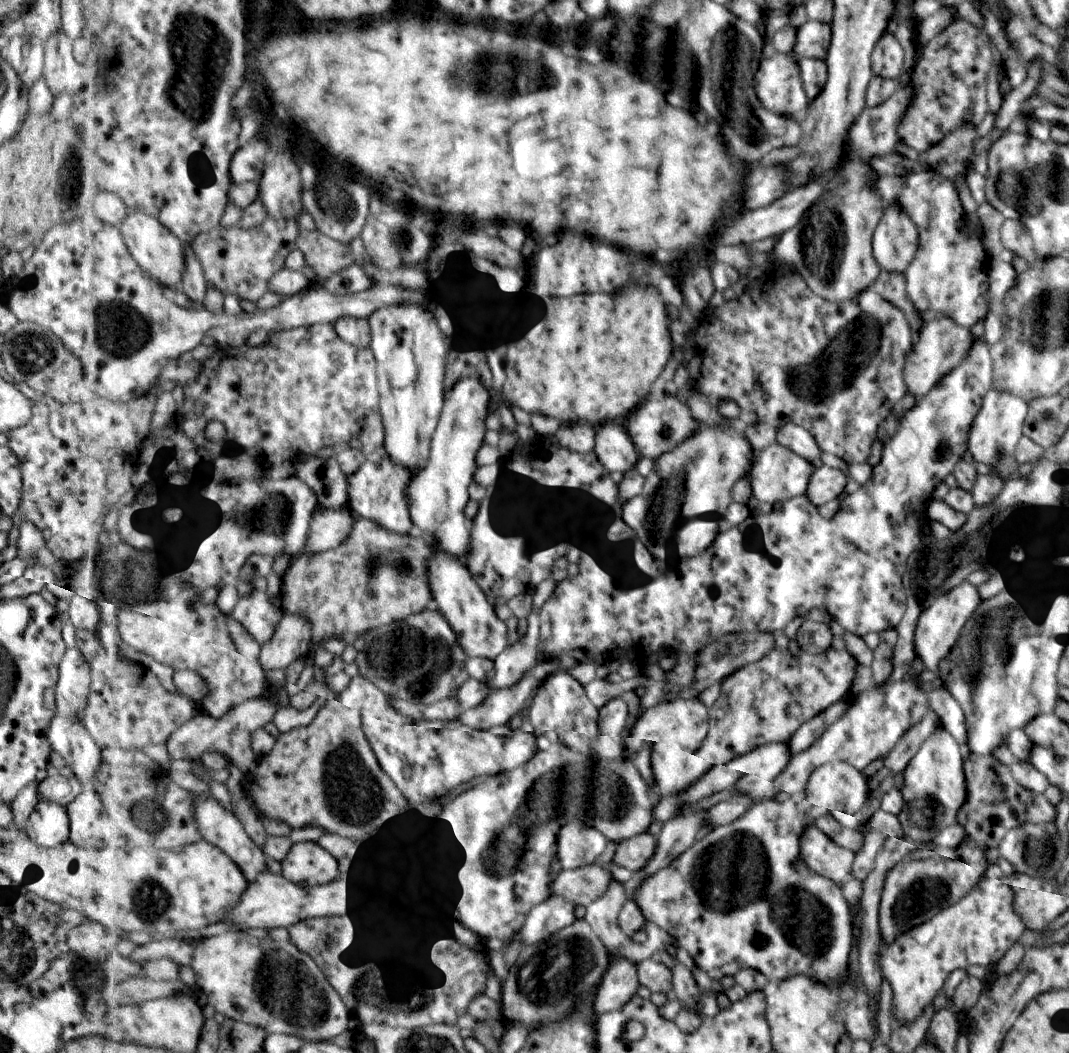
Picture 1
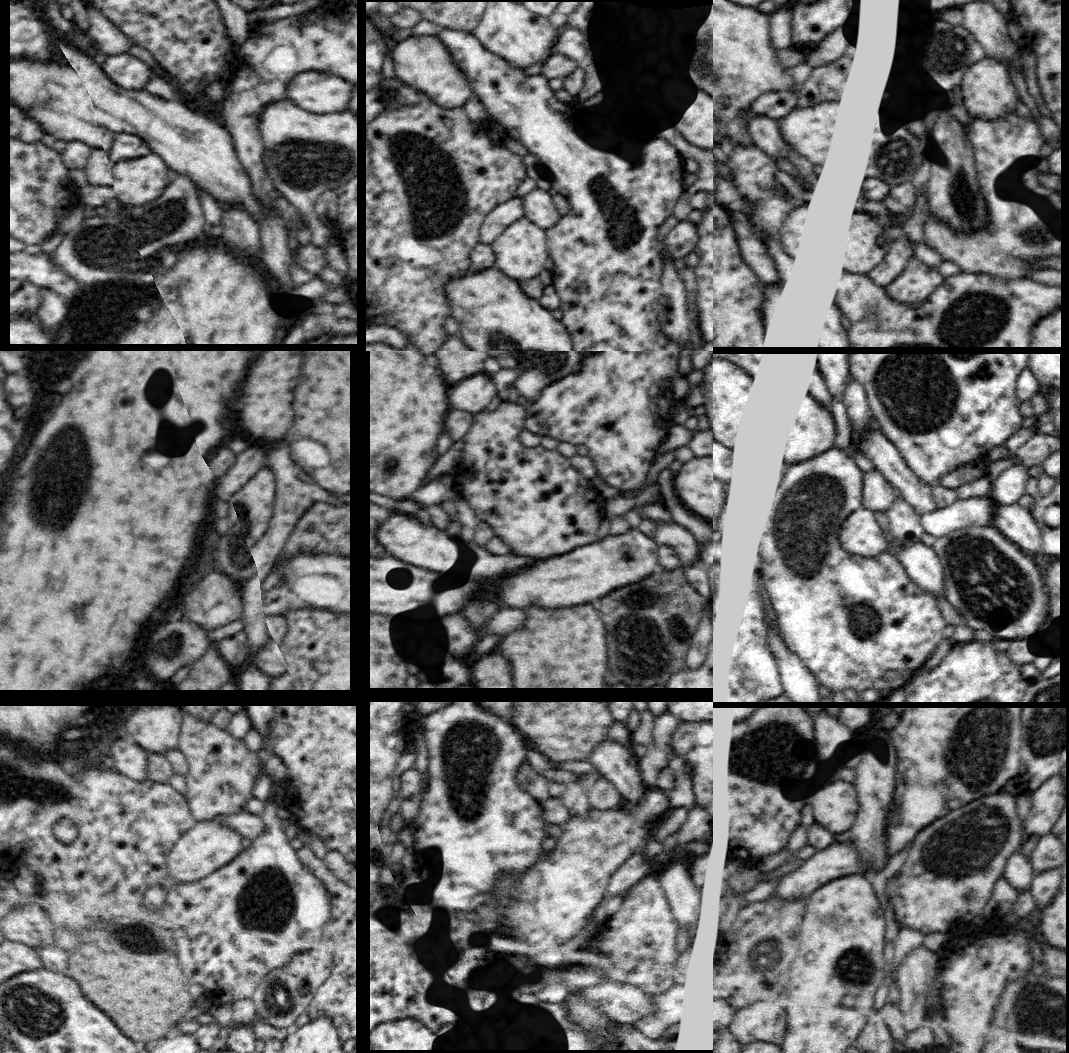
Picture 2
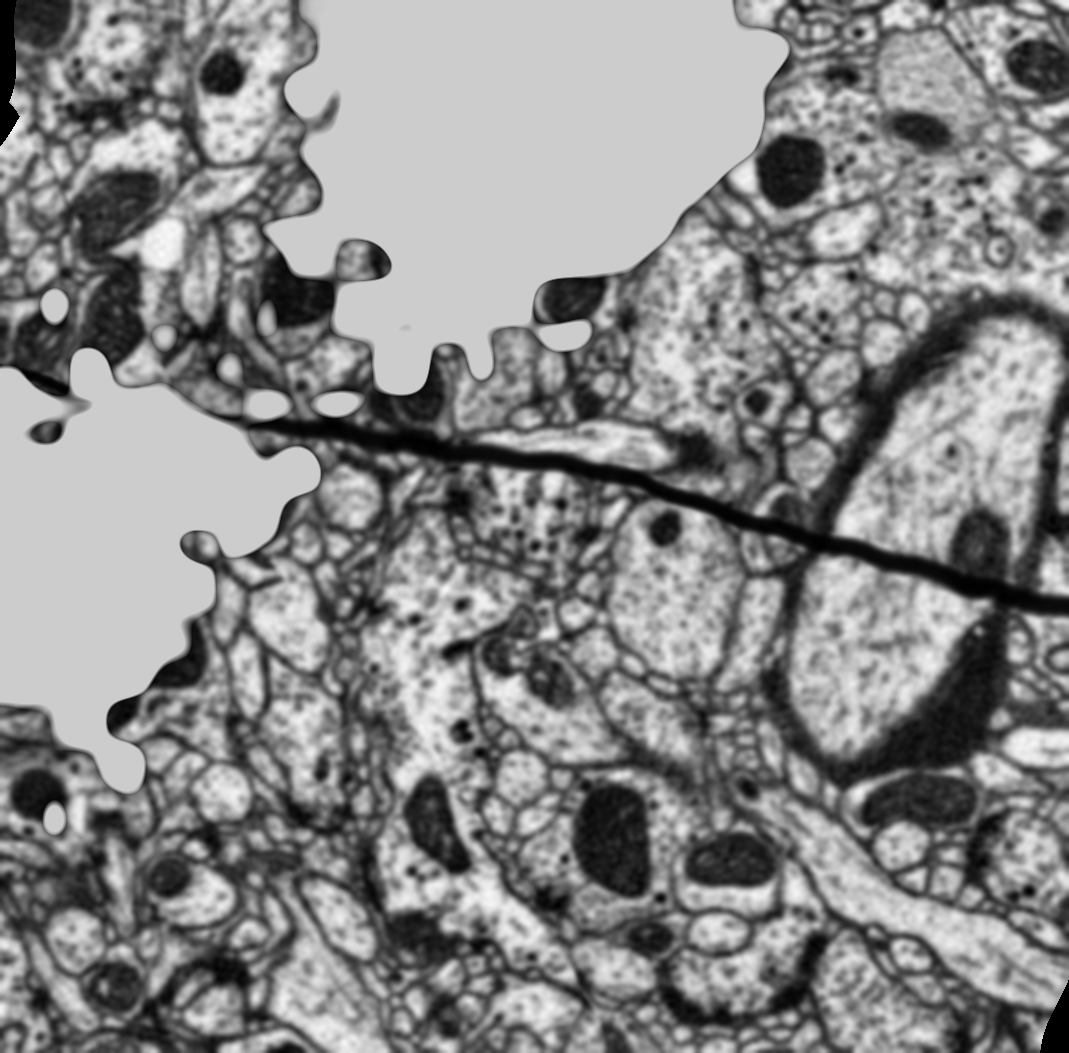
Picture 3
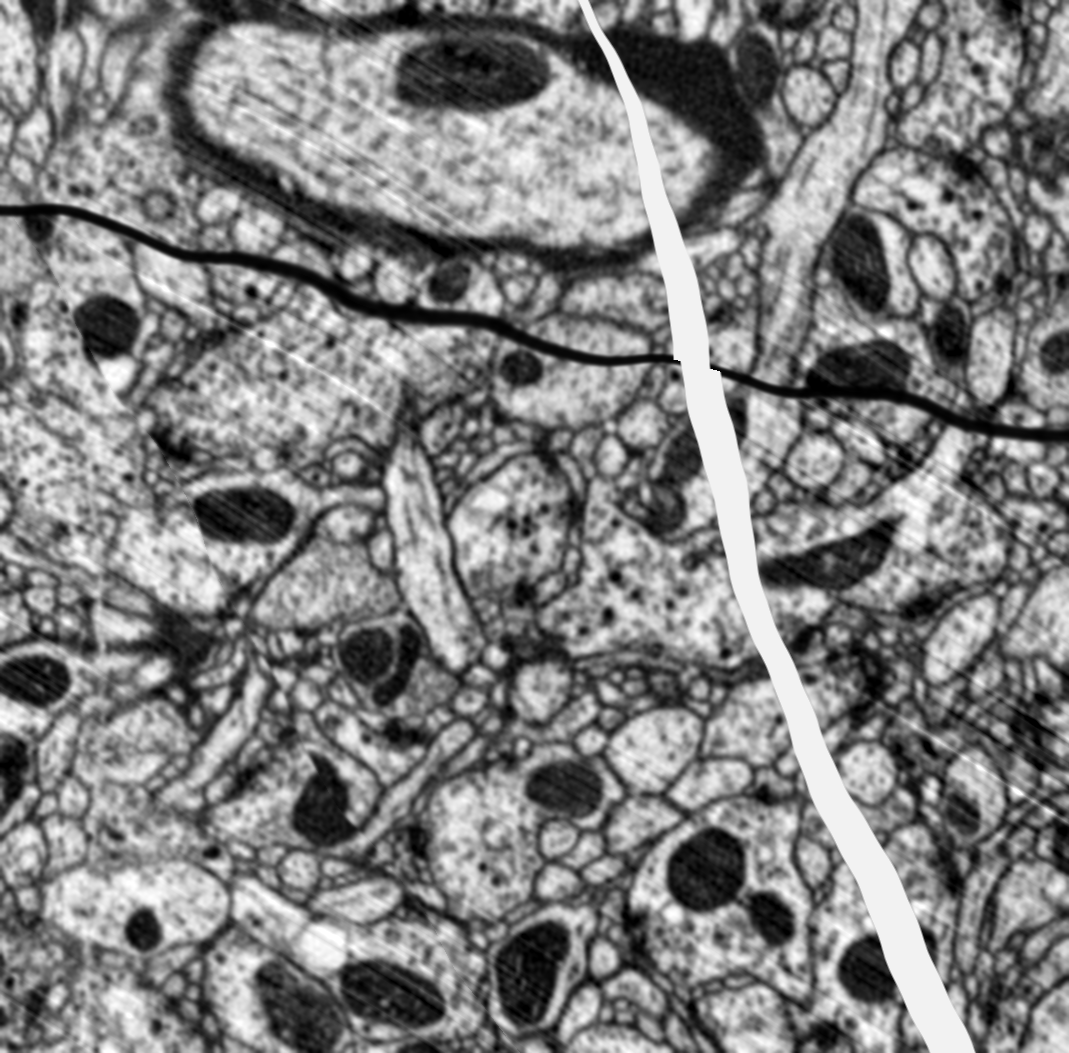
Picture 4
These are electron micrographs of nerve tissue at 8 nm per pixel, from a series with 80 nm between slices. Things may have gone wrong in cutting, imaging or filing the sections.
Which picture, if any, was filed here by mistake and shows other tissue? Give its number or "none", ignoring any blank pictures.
none

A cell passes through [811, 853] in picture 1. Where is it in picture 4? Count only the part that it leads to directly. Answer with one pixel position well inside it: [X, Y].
[813, 860]

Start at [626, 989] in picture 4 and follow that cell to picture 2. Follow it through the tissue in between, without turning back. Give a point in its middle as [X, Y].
[1006, 489]

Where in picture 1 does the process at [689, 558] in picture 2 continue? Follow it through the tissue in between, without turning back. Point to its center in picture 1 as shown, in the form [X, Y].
[516, 660]

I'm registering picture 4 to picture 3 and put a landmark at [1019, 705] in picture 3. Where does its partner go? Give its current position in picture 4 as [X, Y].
[650, 0]

